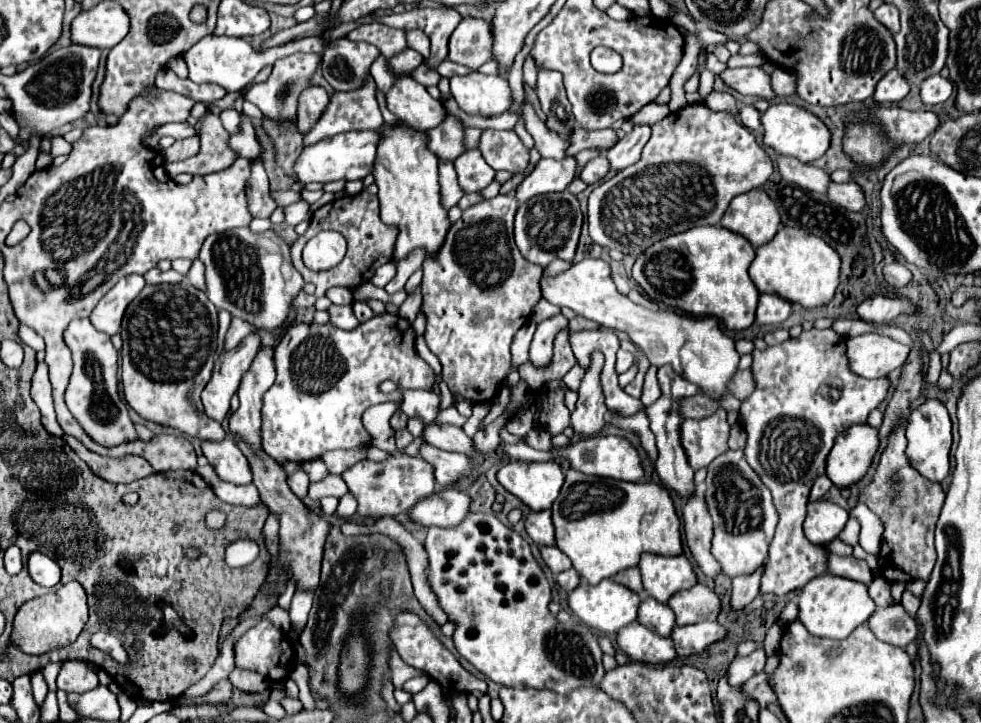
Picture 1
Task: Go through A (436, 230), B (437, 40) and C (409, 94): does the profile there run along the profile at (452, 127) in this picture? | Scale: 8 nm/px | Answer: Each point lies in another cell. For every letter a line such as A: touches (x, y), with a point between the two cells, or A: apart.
A: touches (430, 148)
B: apart
C: touches (437, 125)

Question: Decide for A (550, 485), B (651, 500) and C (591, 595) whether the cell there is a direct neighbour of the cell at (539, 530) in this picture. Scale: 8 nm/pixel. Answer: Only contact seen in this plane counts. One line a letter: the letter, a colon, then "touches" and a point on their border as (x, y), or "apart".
A: touches (541, 510)
B: touches (553, 526)
C: apart

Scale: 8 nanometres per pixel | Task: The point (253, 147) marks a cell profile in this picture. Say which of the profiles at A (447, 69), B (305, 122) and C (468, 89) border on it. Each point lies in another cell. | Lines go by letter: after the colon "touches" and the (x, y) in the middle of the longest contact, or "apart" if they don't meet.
A: apart
B: apart
C: apart

